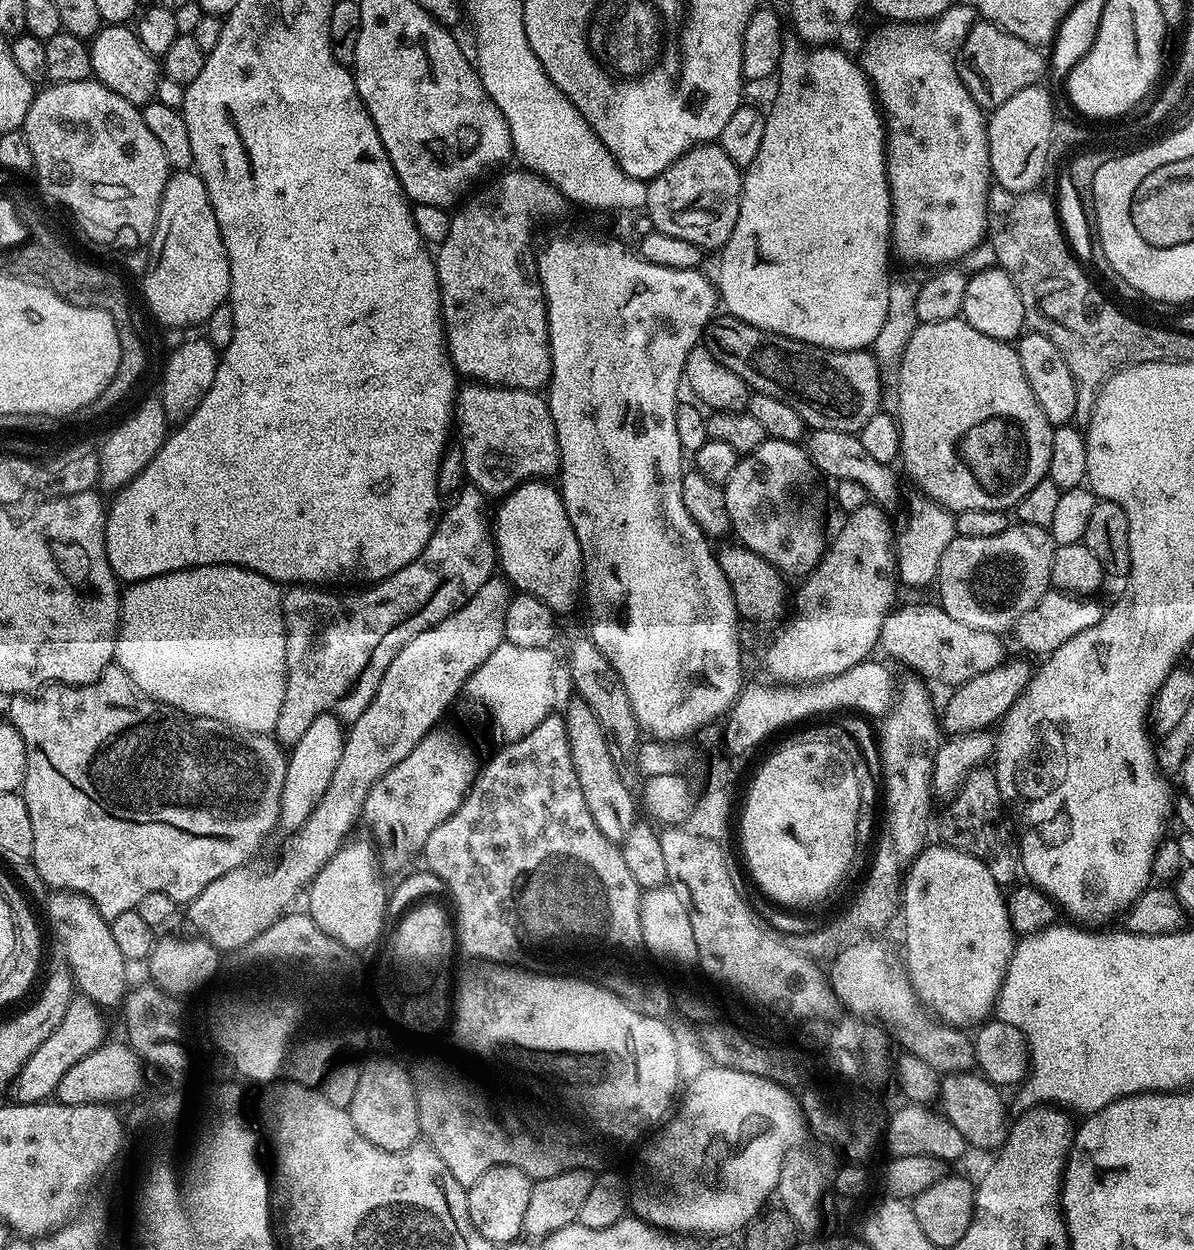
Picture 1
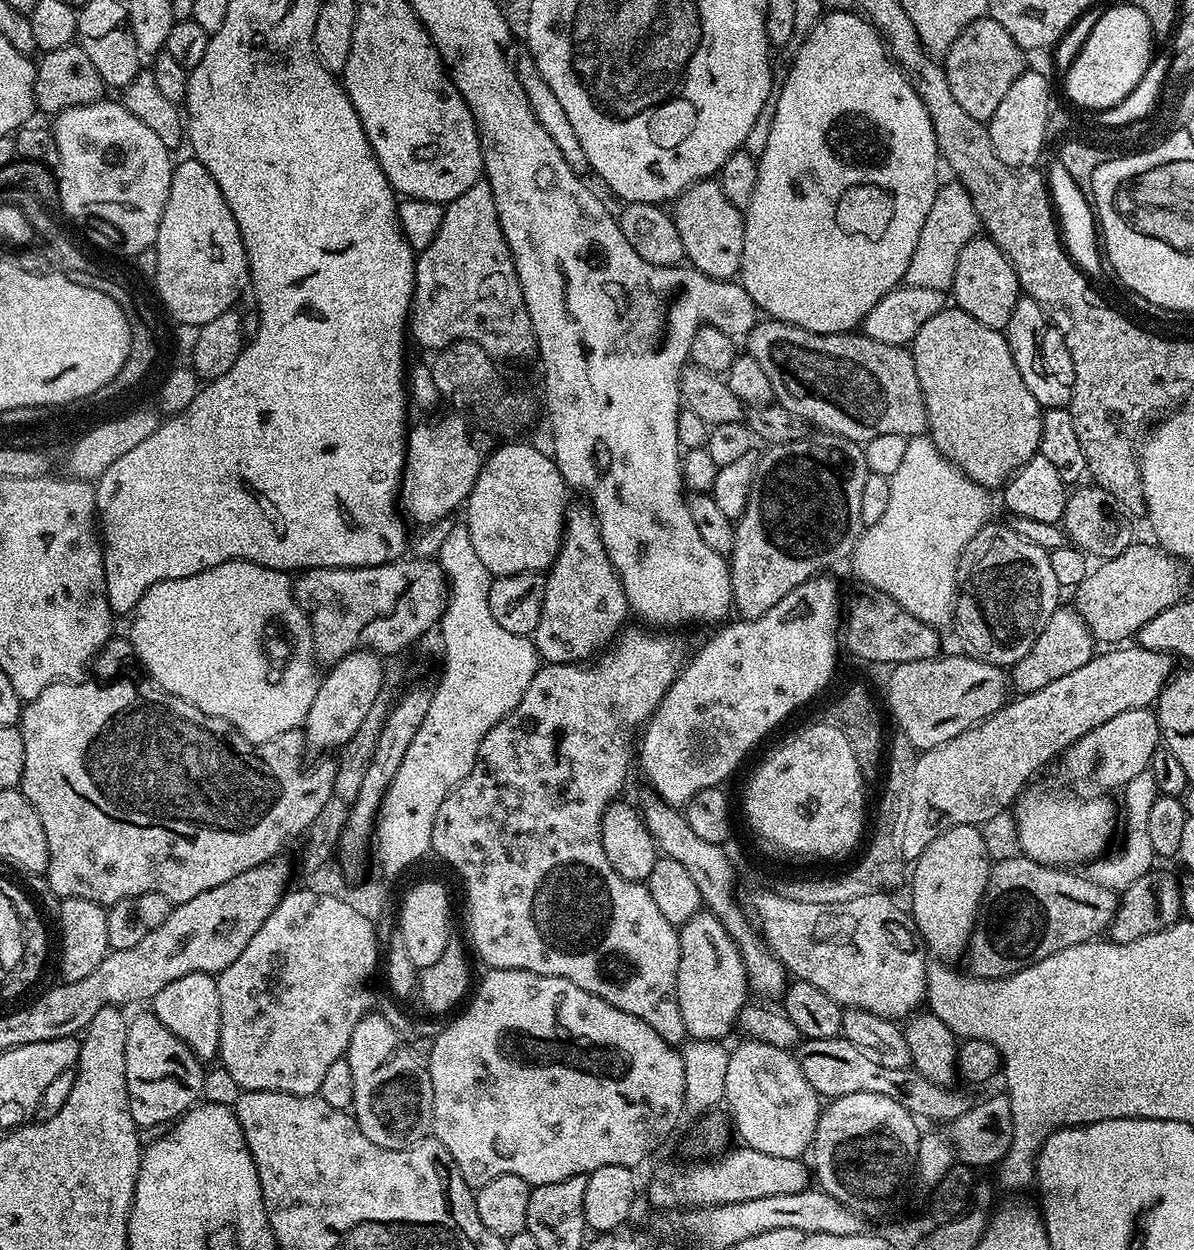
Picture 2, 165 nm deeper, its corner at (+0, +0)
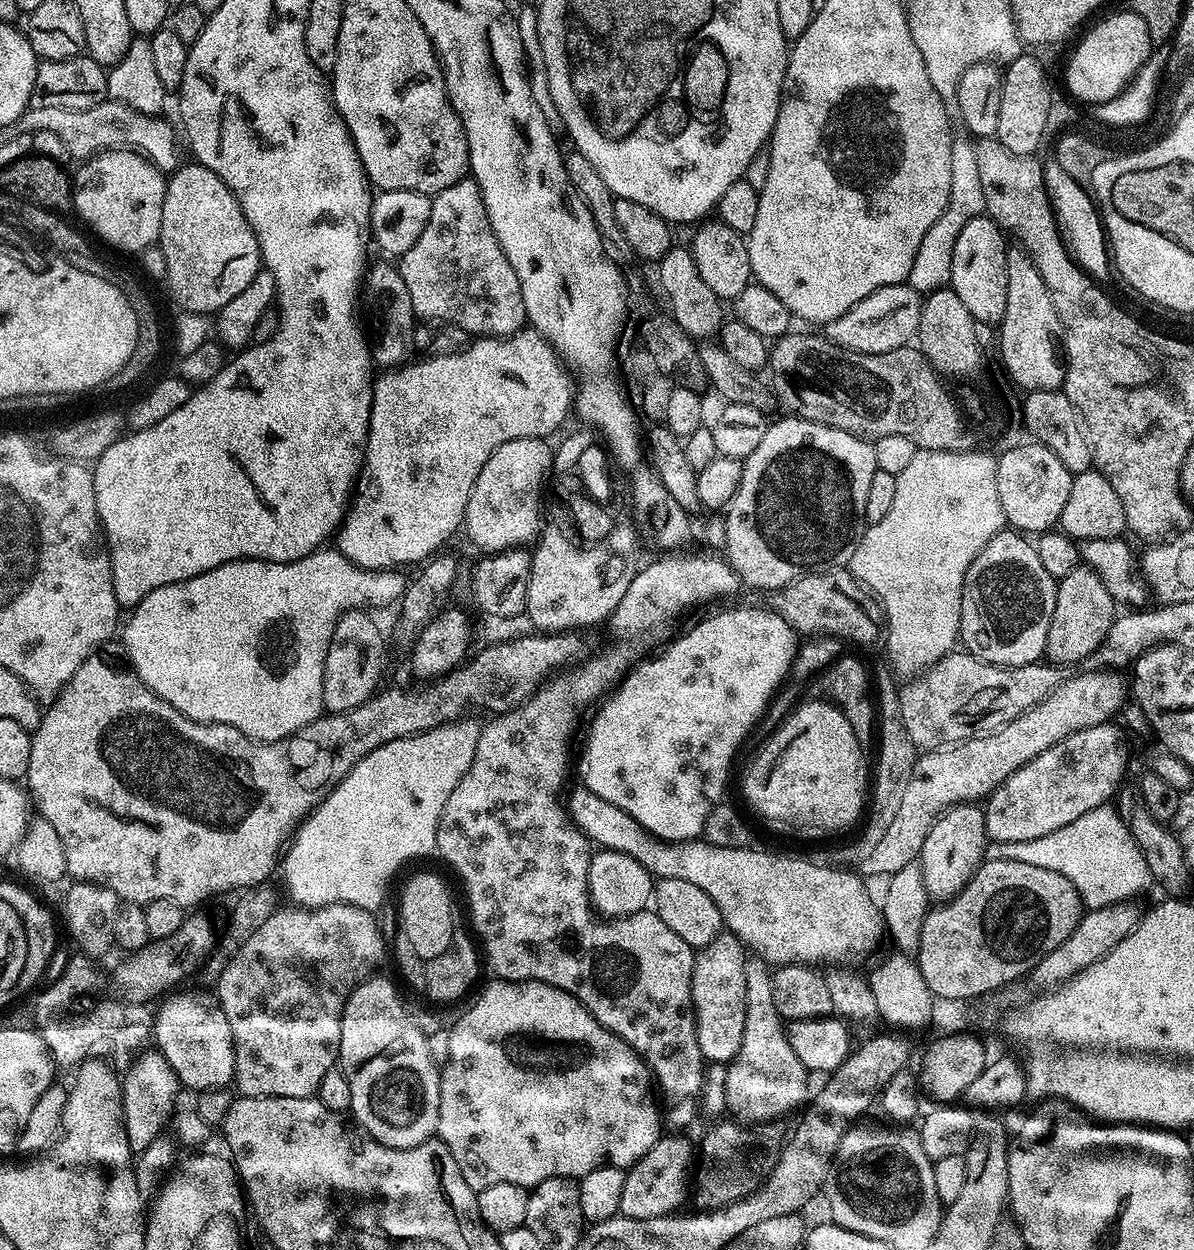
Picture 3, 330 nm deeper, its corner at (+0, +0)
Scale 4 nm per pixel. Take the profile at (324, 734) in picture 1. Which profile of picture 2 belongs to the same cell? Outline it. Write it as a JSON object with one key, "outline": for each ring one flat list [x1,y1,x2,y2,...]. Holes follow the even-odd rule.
{"outline":[[357,650,346,654,338,663,331,665,323,673,317,683,314,703,310,705,310,714,304,719,303,734,309,749,316,754,324,754,327,748,339,750,362,726,362,718,370,706,374,706,374,698,378,698,378,690,382,690,384,666,381,657,371,650]]}

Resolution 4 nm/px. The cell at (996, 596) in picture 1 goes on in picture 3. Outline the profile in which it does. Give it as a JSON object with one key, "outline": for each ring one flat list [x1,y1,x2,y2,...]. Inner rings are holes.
{"outline":[[1015,530,999,532,974,558,962,586,959,643,963,651,1000,668,1037,663,1046,653,1057,581,1038,559,1035,543]]}

